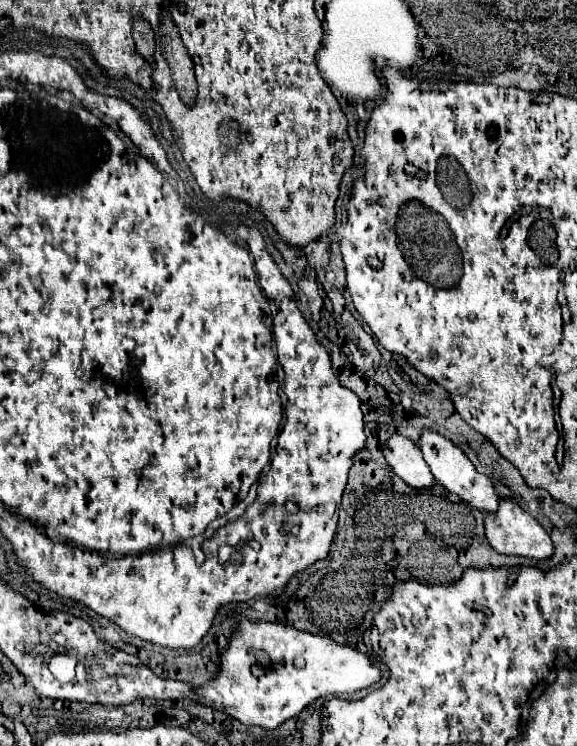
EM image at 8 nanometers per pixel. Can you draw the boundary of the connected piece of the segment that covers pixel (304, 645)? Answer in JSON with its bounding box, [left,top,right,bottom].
[197,618,381,728]

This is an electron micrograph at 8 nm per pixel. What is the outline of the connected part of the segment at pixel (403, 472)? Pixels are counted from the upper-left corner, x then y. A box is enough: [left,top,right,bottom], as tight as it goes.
[385,434,435,488]

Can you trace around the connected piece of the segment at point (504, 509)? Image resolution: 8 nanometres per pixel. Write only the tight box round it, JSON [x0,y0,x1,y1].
[485,500,553,560]

